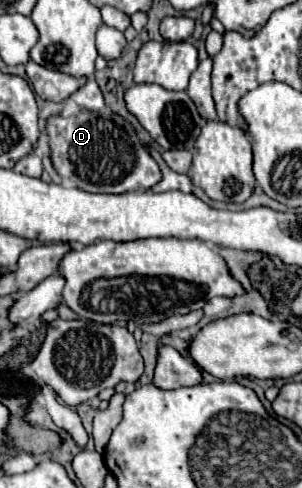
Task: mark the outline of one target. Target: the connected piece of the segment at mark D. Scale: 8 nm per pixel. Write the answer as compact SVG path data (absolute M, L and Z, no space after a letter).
M79 112L73 116L55 114L45 122L49 134L51 162L57 174L73 186L95 194L125 194L135 190L149 190L161 182L161 170L149 148L141 142L137 130L119 114Z

